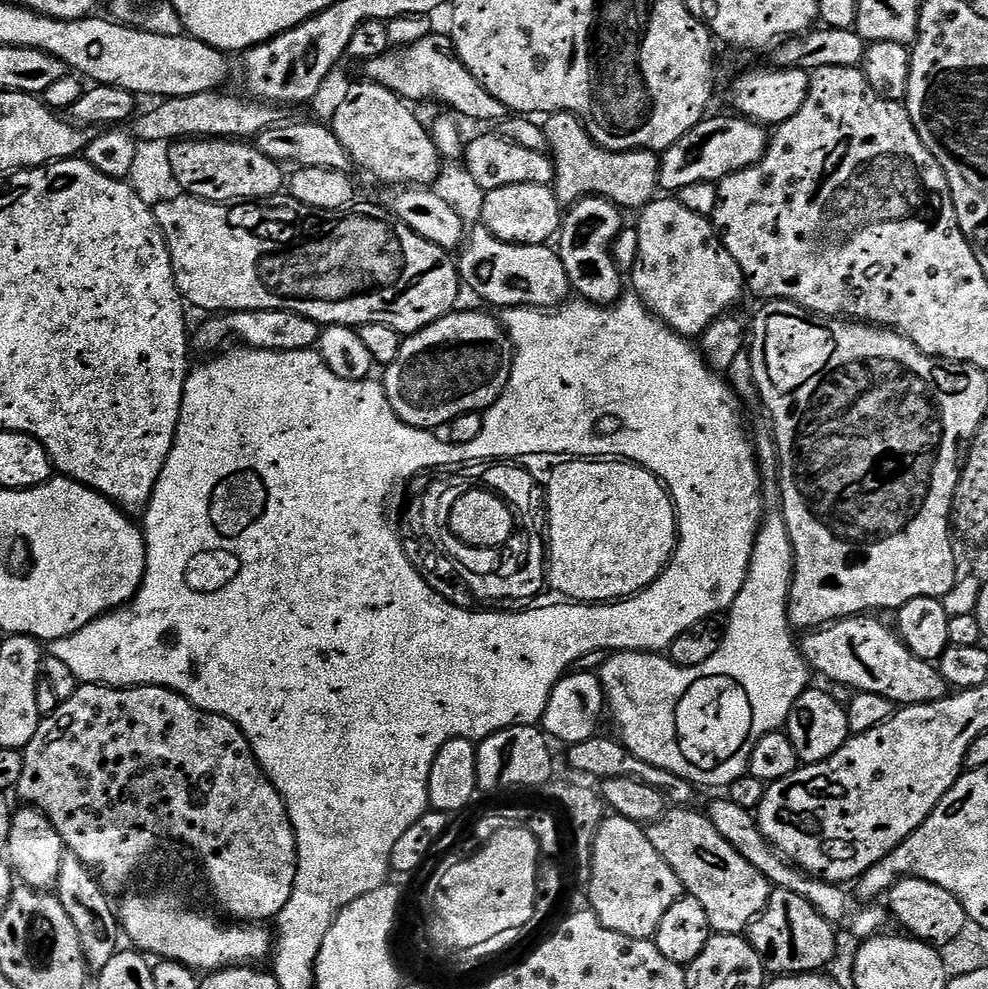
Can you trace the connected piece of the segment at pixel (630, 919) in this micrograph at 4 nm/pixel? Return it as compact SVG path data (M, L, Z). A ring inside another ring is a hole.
M615 814L601 822L593 842L592 877L588 884L588 903L591 911L610 930L630 938L653 939L658 922L666 910L680 899L680 880L670 866L650 846L647 831L641 825Z

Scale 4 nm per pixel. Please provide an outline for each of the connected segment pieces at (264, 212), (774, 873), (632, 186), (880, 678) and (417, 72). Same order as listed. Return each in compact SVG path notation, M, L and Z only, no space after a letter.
M181 194L172 200L166 200L155 206L156 221L166 238L166 246L170 250L172 269L176 285L181 297L189 305L192 304L204 314L227 314L230 312L253 312L254 310L290 310L294 314L302 314L306 318L318 321L321 326L344 324L359 326L382 322L401 334L411 334L438 322L438 318L447 316L457 307L456 299L462 293L462 281L457 261L450 257L449 249L434 246L434 242L426 242L410 226L406 226L396 219L391 211L383 212L372 204L360 204L349 207L347 210L318 210L314 206L306 206L298 202L291 194L281 195L267 202L236 202L233 204L216 204L212 200L200 200L196 196Z
M721 798L706 808L706 815L714 830L718 830L718 834L722 834L722 838L726 838L726 842L730 842L730 846L734 846L734 850L742 854L742 858L746 858L746 862L750 862L750 866L754 866L758 874L765 876L772 888L790 890L790 894L806 898L806 902L810 902L810 906L814 906L822 914L822 918L826 918L837 929L845 928L850 935L857 936L857 941L860 942L881 935L887 929L884 928L890 924L887 907L876 902L861 902L847 887L831 884L823 878L809 876L807 872L793 866L768 843L762 834L760 823L750 810L742 810L742 806L737 806L732 800Z
M553 112L543 121L552 165L556 168L554 191L561 205L571 206L584 196L601 196L613 200L617 208L643 209L652 203L658 192L660 158L647 150L611 152L594 142L584 124L573 112Z
M845 617L830 625L825 625L821 629L805 633L803 640L802 638L800 640L800 649L809 667L813 671L818 670L822 675L838 684L852 688L851 690L881 694L896 706L929 704L938 702L944 696L949 695L949 686L942 678L939 667L935 663L918 658L904 645L904 641L889 625L887 627L870 617Z
M429 34L423 36L418 42L407 46L389 50L378 58L367 61L367 79L374 84L381 84L405 102L412 100L437 100L440 104L449 104L451 111L457 117L468 120L493 120L499 122L509 115L507 106L498 102L494 94L490 94L466 70L466 66L456 55L451 39L447 35L436 36Z

